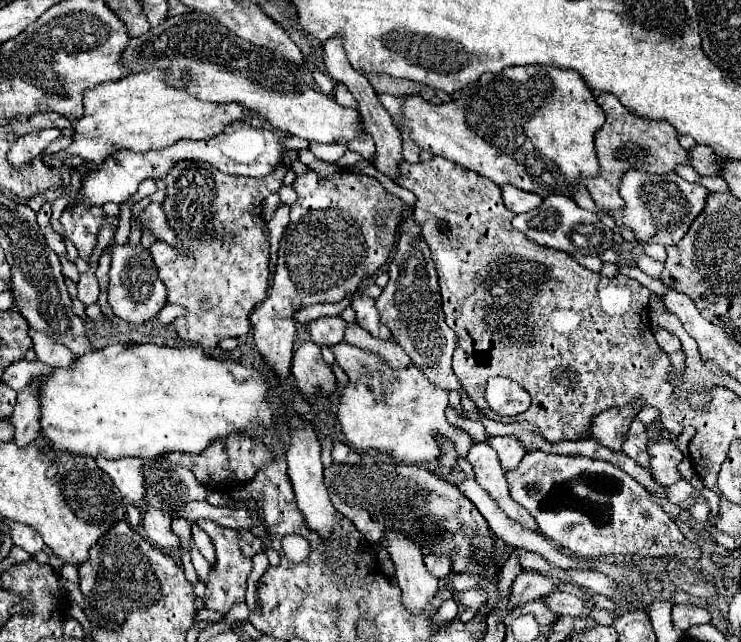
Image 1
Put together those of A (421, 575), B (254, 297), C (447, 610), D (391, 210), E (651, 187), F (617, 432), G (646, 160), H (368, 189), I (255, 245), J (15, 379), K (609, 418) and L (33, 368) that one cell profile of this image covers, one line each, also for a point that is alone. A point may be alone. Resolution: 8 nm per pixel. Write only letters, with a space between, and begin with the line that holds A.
A
B I
C
D H
E
F K
G
J L

